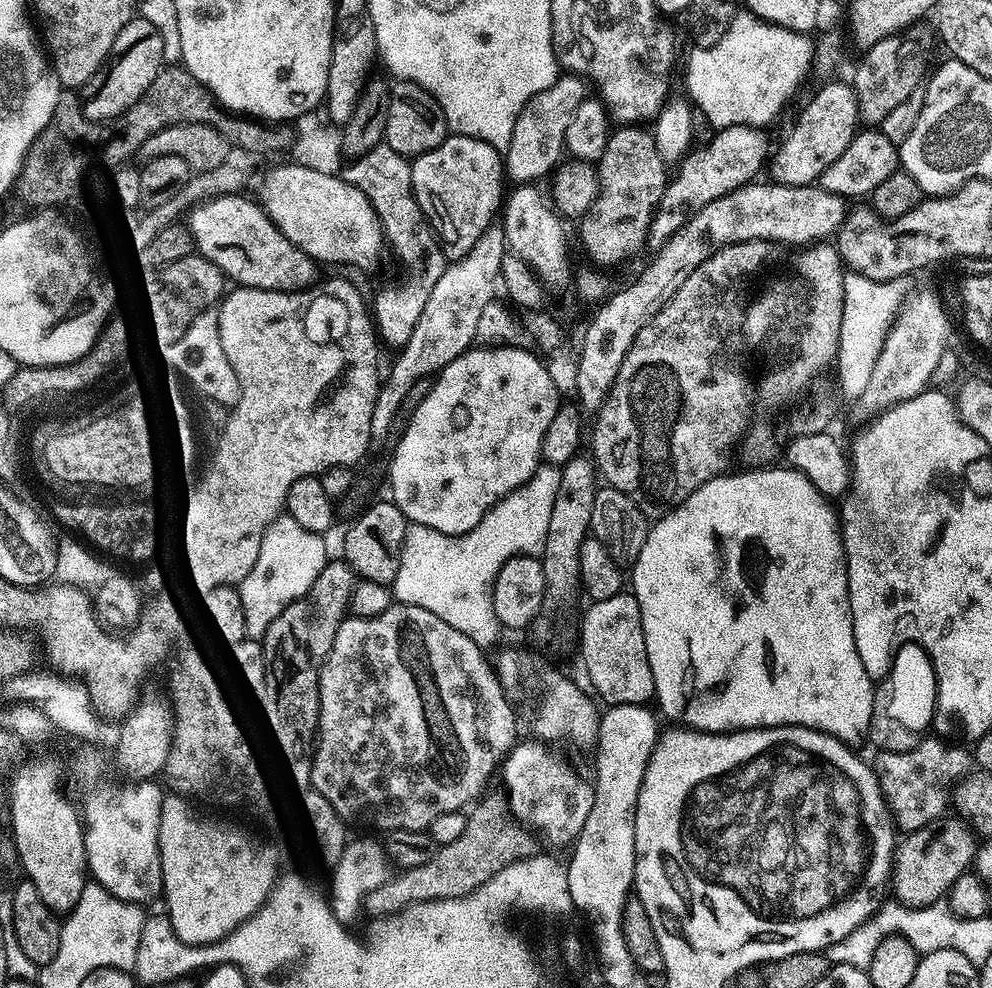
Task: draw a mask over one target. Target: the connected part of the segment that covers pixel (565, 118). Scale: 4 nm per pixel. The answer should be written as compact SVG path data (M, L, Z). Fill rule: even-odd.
M561 74L546 90L536 95L516 119L514 134L506 149L506 172L516 184L540 182L555 169L565 153L564 135L574 110L589 95L589 85L579 74Z

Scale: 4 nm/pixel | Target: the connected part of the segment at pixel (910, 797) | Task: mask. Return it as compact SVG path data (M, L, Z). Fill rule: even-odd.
M926 738L917 748L905 752L875 753L874 771L876 781L880 783L880 796L888 803L893 821L905 833L935 825L947 808L949 811L956 785L973 771L974 756L969 749L967 752L964 748L951 748L948 744L939 743L944 744L939 739Z

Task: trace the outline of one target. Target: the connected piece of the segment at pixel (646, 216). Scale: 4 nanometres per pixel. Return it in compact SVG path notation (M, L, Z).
M639 123L626 124L613 131L598 161L600 193L598 198L594 198L594 206L590 206L590 210L578 221L580 238L589 256L600 264L628 260L640 247L648 244L648 229L670 179L655 135L640 127Z

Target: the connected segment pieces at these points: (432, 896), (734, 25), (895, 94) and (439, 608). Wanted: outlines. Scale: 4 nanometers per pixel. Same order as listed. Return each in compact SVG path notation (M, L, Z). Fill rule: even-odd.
M481 799L471 809L466 830L457 840L439 847L426 862L422 862L422 866L401 871L397 880L396 877L389 878L382 886L375 888L364 899L363 911L372 916L386 916L390 912L399 913L413 902L453 900L468 896L515 860L533 855L531 838L523 827L510 819L507 799Z
M747 10L737 11L730 22L726 34L714 46L709 48L693 47L688 56L688 73L684 80L688 83L687 95L691 103L719 130L730 126L750 126L763 129L784 107L788 99L796 92L796 87L804 80L808 68L814 64L813 41L802 32L791 32L777 24L767 24L754 13Z
M923 23L901 27L882 42L870 46L863 53L860 65L856 68L856 77L850 80L856 91L856 105L860 115L859 123L864 126L878 126L901 102L906 102L912 92L917 91L920 80L920 44L934 40L931 27L923 28Z
M540 466L528 483L489 508L478 527L463 536L447 536L421 524L409 527L400 556L400 572L394 581L394 596L399 603L422 606L438 614L442 622L454 626L481 646L489 646L502 633L493 593L500 572L510 558L531 556L544 547L556 497L560 495L561 469Z

